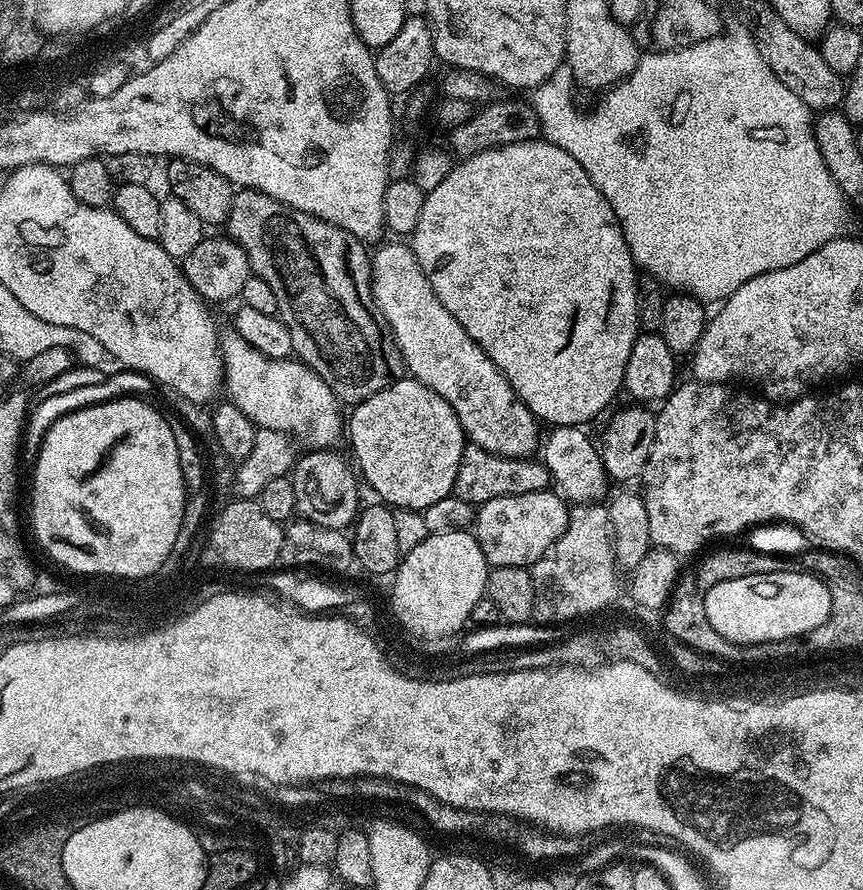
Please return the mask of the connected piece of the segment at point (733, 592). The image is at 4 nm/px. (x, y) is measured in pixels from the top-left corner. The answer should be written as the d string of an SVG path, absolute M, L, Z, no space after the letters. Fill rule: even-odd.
M811 571L798 573L762 573L752 577L734 578L730 582L718 582L711 585L703 593L704 613L722 638L732 641L735 645L751 645L770 643L773 640L790 640L793 637L804 637L822 626L831 614L831 594L827 583L819 575L811 576Z

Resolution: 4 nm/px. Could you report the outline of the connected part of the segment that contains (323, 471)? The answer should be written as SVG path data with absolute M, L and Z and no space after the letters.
M312 450L297 459L290 479L294 486L296 511L305 520L323 528L347 529L357 519L356 480L353 469L334 450Z

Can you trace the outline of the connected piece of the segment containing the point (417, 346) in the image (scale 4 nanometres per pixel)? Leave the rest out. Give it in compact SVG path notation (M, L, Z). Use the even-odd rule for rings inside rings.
M404 242L396 243L400 244L381 243L381 248L371 253L372 298L396 342L396 349L404 360L407 375L446 398L446 402L450 402L454 414L458 414L458 422L464 427L465 437L475 447L484 448L499 456L531 457L535 453L532 451L535 448L537 451L542 444L541 425L536 416L521 400L516 399L516 393L513 392L508 379L500 373L498 366L494 366L494 362L490 362L490 358L475 344L470 334L466 334L458 318L454 318L454 314L450 314L450 310L446 310L446 306L438 302L438 294L434 294L411 247Z

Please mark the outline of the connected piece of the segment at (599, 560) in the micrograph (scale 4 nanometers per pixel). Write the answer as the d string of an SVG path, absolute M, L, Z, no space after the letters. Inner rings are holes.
M600 502L575 505L568 513L568 525L562 538L558 538L558 542L554 542L554 546L550 546L550 550L546 550L546 554L542 554L542 558L531 565L530 571L534 582L534 616L537 621L568 620L571 616L582 615L583 612L600 612L603 608L610 607L612 599L620 592L620 580L616 577L617 569L614 567L607 507Z

